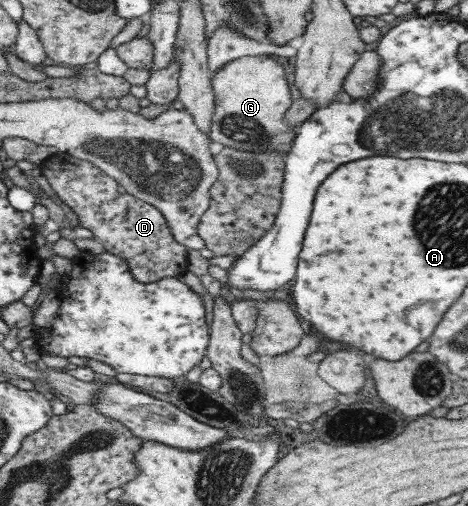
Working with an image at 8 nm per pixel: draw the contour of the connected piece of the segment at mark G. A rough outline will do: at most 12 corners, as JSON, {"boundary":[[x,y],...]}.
{"boundary":[[245,56],[212,75],[212,142],[286,156],[300,127],[284,66]]}

